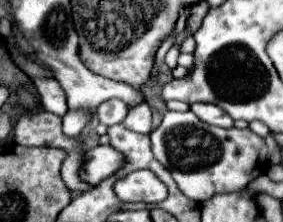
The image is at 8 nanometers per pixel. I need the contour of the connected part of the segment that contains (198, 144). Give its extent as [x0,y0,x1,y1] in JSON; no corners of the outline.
[150,111,266,203]

